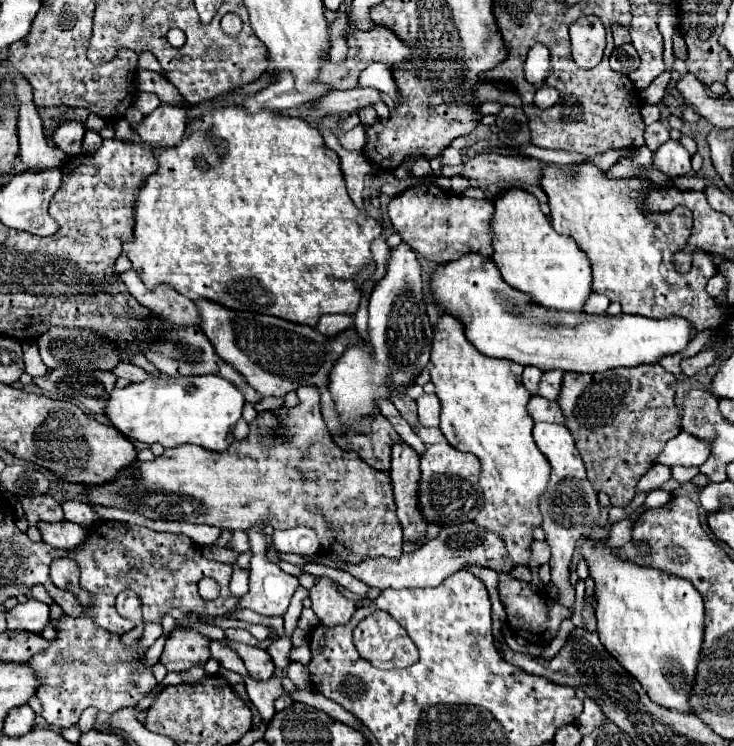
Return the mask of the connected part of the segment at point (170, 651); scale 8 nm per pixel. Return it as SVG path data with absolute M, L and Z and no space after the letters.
M176 629L166 641L159 662L168 671L186 671L194 666L204 666L210 658L208 644L210 640L202 640L202 634Z

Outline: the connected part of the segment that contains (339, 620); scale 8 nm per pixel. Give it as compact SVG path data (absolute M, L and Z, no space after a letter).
M318 578L318 582L310 588L312 610L324 626L348 624L356 612L356 602L344 598L330 578Z

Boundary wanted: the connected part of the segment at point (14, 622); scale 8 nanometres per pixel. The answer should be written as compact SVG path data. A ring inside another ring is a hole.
M28 598L26 602L18 602L12 610L8 610L6 620L8 620L8 630L28 630L40 634L40 630L50 620L50 610L48 604Z

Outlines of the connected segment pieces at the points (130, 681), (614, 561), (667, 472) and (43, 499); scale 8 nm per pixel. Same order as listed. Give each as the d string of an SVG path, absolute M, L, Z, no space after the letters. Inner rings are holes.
M76 586L72 588L72 592L76 594L76 598L80 600L84 612L80 616L68 616L62 614L56 622L58 622L58 630L56 630L56 638L50 640L50 646L38 654L34 654L28 660L28 666L32 668L34 676L40 680L40 686L36 690L36 696L42 702L42 718L46 722L50 722L52 726L58 728L70 728L74 724L78 724L80 714L88 708L94 706L98 710L104 710L108 714L112 714L118 708L126 708L136 704L150 688L154 688L156 678L152 674L150 666L142 666L140 660L146 656L146 650L140 648L140 640L136 640L134 644L126 646L118 634L106 632L104 628L94 624L94 618L90 614L90 610L94 608L94 596L90 592L86 592L84 588Z
M596 526L582 544L582 558L586 558L596 582L600 642L644 686L652 702L668 710L694 714L690 696L700 664L706 620L702 596L678 576L662 576L656 570L616 558L616 550L604 546L606 538L608 530ZM592 540L600 540L600 544L592 548Z
M654 464L648 472L638 481L636 493L658 489L671 478L671 469L667 466Z
M48 494L36 498L24 498L22 508L24 508L24 518L34 528L38 528L38 524L42 522L56 524L58 520L64 520L62 506L56 500L52 500Z

